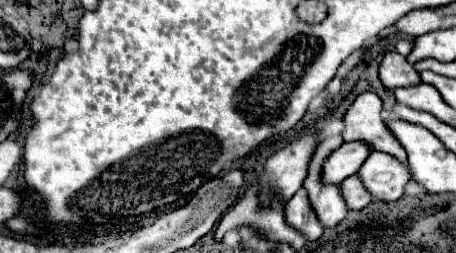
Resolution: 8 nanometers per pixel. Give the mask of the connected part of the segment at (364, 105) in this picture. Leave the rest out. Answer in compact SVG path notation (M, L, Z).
M363 92L355 98L351 108L345 114L345 142L365 140L375 150L387 152L401 162L407 162L407 154L401 142L387 130L387 122L383 118L383 102L375 92Z

